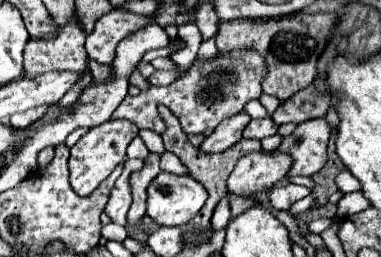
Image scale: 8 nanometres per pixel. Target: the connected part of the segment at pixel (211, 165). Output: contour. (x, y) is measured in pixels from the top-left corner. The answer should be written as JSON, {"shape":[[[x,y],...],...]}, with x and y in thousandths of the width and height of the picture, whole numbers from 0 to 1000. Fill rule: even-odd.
{"shape":[[[425,412],[420,444],[425,444],[425,459],[430,459],[436,490],[441,490],[436,521],[425,521],[430,576],[436,576],[441,591],[462,599],[462,607],[472,615],[472,630],[493,654],[499,685],[504,685],[504,693],[514,693],[520,708],[530,708],[530,716],[546,732],[546,755],[551,755],[551,763],[546,763],[546,778],[541,778],[541,794],[530,802],[525,833],[520,833],[520,840],[509,840],[509,856],[488,879],[488,895],[499,895],[499,887],[509,887],[509,879],[546,887],[546,879],[551,879],[556,825],[562,825],[562,809],[567,809],[572,778],[593,755],[593,693],[604,685],[604,669],[614,661],[619,630],[625,630],[640,599],[651,599],[651,591],[682,591],[682,584],[688,584],[688,576],[682,576],[682,553],[677,553],[677,545],[646,545],[646,537],[635,537],[625,560],[614,560],[609,576],[598,576],[598,584],[588,584],[588,591],[572,591],[572,599],[541,599],[541,591],[530,591],[530,584],[509,576],[509,568],[493,553],[493,529],[478,514],[478,498],[467,490],[467,467],[457,459],[457,444],[446,444],[446,428],[436,428],[436,420]]]}

